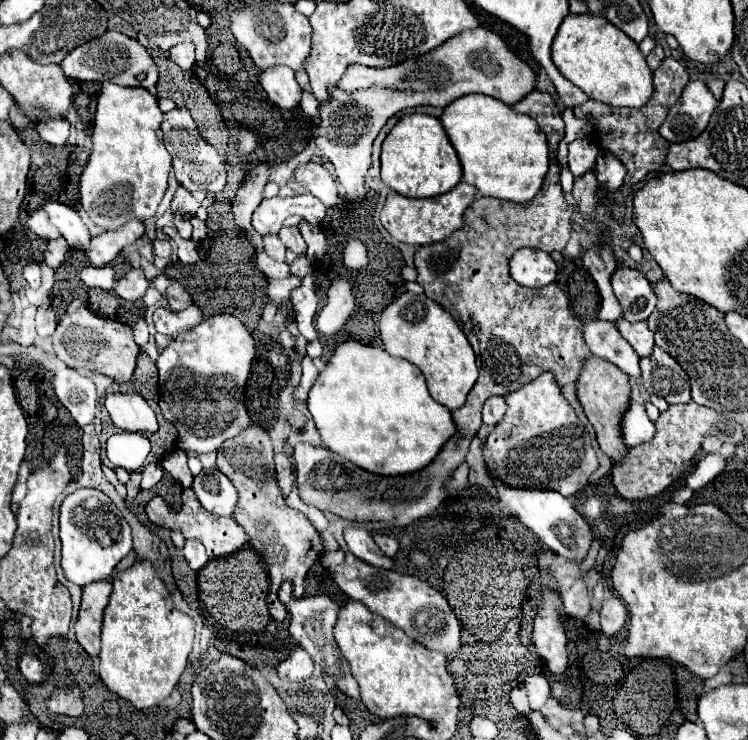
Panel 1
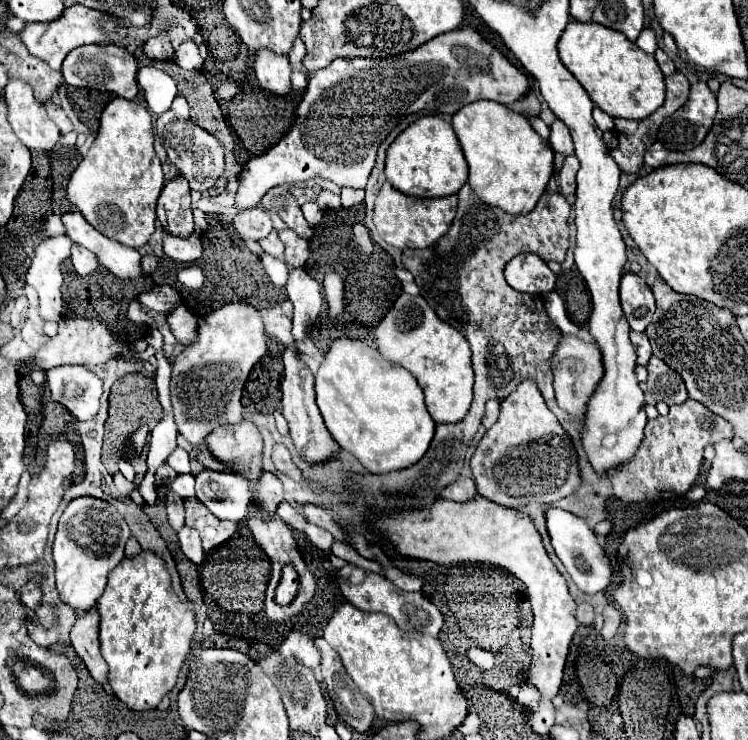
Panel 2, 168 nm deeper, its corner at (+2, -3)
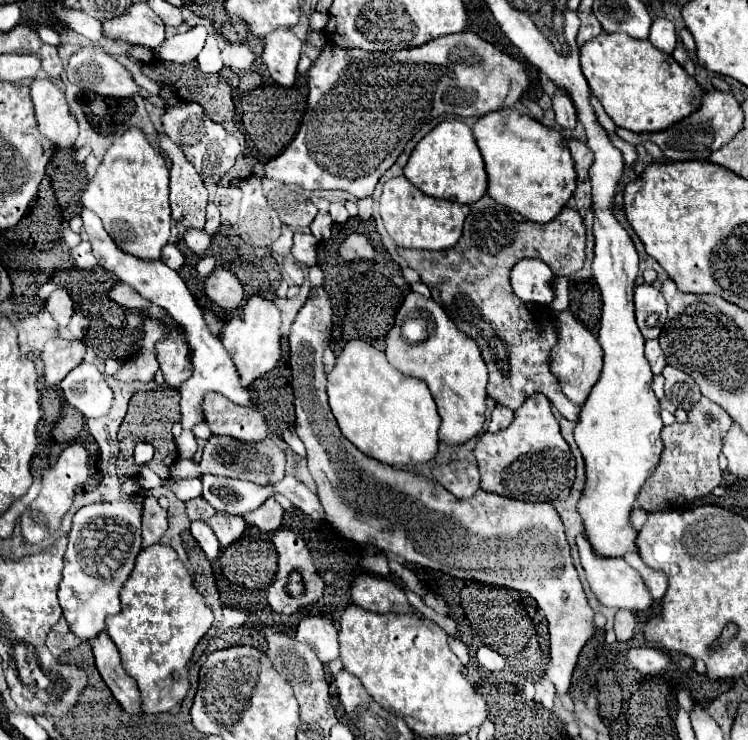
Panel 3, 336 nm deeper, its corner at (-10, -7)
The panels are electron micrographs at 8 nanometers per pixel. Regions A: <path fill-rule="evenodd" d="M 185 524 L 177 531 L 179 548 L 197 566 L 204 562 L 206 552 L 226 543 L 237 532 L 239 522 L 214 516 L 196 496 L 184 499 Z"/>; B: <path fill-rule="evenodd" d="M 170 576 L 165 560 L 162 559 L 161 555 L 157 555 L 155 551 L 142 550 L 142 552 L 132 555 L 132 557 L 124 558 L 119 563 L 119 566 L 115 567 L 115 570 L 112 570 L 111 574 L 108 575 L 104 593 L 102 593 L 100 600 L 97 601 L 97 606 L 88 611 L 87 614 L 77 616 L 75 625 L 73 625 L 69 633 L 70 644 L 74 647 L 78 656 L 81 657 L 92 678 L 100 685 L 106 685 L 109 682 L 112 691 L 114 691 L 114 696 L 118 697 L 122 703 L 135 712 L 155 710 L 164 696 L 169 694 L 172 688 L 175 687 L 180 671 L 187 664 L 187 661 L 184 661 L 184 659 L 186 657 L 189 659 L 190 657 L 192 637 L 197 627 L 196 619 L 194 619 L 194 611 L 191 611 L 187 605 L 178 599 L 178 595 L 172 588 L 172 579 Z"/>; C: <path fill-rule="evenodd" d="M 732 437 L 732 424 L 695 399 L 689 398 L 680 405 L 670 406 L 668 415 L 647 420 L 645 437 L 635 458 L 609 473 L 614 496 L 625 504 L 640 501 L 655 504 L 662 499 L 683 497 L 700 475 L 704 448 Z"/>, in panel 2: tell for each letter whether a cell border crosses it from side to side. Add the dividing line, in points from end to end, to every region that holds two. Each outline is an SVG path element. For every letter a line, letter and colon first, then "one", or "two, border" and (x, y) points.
A: two, border (185, 523), (187, 526), (197, 530), (201, 546), (205, 552)
B: two, border (96, 606), (99, 614), (98, 643), (100, 654), (108, 667), (107, 675), (109, 681)
C: one

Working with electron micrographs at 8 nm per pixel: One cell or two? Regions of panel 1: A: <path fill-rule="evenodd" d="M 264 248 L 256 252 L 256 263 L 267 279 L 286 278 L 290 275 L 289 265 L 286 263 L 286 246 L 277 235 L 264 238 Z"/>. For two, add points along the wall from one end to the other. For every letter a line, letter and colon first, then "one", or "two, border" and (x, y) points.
A: two, border (263, 249), (272, 258), (285, 262)

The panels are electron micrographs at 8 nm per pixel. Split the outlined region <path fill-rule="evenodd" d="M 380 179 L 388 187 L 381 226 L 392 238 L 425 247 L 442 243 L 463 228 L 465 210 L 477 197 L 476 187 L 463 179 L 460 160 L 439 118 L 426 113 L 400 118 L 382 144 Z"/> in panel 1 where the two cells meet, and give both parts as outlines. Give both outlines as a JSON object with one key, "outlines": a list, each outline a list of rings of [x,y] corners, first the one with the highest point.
{"outlines":[[[[410,113],[403,116],[390,130],[390,134],[386,136],[381,149],[381,184],[388,187],[389,191],[394,191],[404,197],[415,199],[438,197],[440,194],[452,190],[454,186],[457,186],[463,180],[463,171],[457,152],[450,143],[438,117],[426,113]]],[[[464,179],[452,190],[432,198],[408,198],[394,191],[388,191],[380,214],[381,226],[390,233],[392,238],[410,246],[425,247],[428,244],[442,243],[454,232],[463,228],[465,210],[472,205],[476,197],[476,187],[471,186]]]]}

